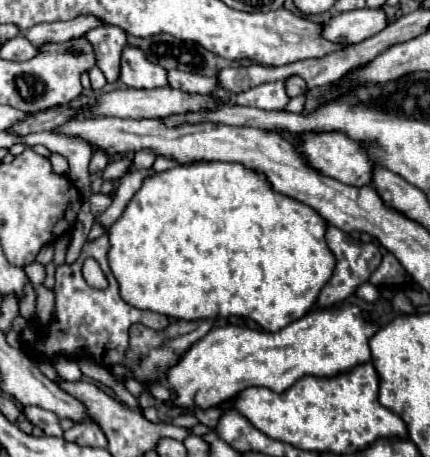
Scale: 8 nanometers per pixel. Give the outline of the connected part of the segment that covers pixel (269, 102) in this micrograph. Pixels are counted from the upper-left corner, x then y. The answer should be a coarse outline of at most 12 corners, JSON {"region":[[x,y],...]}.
{"region":[[284,81],[236,95],[238,105],[280,111],[288,105]]}

